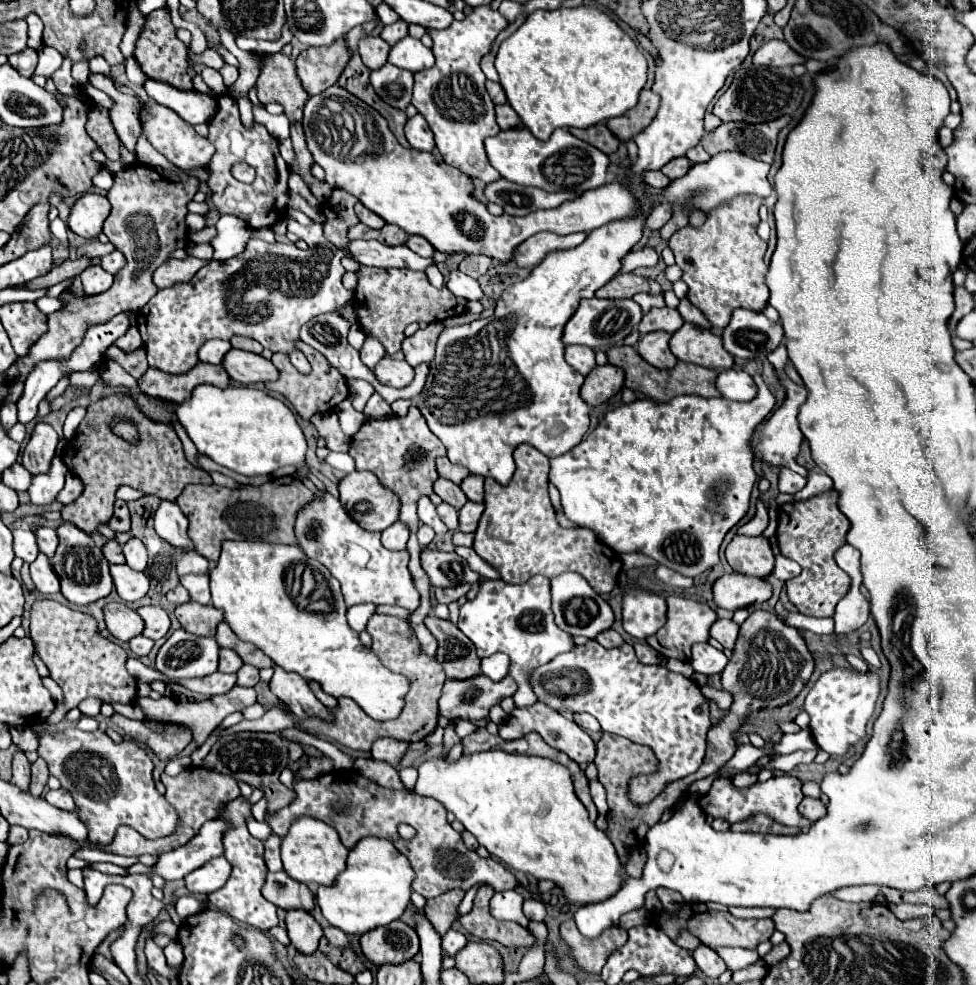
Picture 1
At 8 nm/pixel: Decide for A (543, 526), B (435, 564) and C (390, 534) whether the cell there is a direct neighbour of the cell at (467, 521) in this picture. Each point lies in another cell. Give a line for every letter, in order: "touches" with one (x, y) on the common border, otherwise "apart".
A: touches (480, 517)
B: apart
C: apart

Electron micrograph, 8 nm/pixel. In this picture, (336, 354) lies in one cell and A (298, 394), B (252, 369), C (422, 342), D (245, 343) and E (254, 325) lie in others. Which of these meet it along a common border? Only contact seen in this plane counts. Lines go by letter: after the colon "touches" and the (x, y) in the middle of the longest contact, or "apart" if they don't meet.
A: touches (324, 358)
B: apart
C: apart
D: apart
E: touches (310, 320)

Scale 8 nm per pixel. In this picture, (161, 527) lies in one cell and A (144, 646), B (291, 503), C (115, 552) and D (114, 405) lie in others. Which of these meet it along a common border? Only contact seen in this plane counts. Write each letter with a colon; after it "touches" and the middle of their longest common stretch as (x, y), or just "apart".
A: apart
B: touches (188, 524)
C: apart
D: touches (168, 499)

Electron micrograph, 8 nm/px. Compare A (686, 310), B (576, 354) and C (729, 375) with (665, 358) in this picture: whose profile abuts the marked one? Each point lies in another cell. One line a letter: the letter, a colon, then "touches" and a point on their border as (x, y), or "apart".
A: apart
B: apart
C: apart

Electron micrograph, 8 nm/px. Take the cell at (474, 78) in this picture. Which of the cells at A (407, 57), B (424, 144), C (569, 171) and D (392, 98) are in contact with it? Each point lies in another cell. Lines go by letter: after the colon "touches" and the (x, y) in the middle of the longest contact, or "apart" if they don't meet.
A: touches (432, 65)
B: touches (429, 127)
C: touches (488, 157)
D: touches (412, 88)

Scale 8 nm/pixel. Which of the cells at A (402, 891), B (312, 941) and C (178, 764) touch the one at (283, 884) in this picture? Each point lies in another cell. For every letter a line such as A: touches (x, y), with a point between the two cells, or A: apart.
A: touches (314, 896)
B: touches (300, 908)
C: apart

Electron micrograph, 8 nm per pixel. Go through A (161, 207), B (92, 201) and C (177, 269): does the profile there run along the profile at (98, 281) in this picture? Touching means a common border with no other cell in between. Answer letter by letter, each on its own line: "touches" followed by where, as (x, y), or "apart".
A: touches (103, 290)
B: apart
C: apart

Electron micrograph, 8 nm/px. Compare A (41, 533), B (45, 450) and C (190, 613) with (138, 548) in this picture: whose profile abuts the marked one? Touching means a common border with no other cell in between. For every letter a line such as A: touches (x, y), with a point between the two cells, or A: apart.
A: apart
B: apart
C: apart

